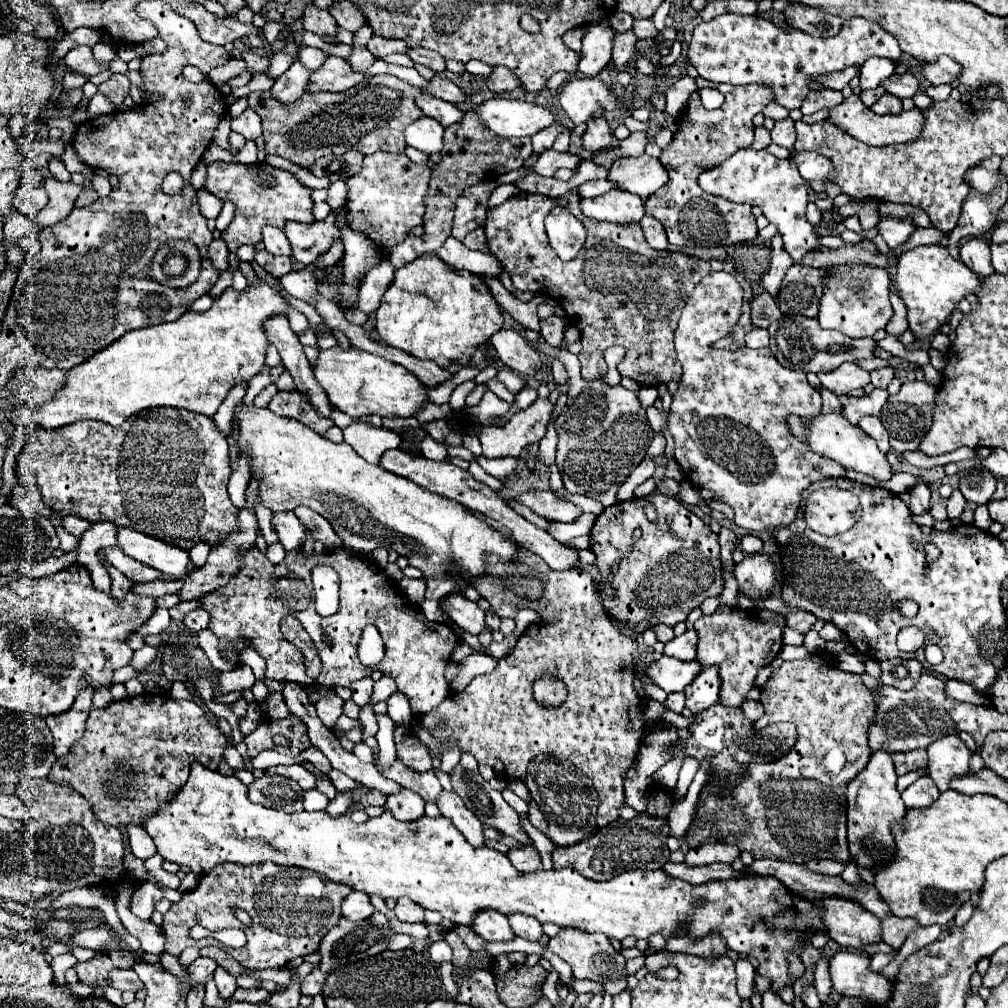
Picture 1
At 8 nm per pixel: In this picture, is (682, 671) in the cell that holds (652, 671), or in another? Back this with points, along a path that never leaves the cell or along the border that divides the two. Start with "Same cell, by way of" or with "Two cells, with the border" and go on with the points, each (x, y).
Same cell, by way of (663, 678), (684, 674)

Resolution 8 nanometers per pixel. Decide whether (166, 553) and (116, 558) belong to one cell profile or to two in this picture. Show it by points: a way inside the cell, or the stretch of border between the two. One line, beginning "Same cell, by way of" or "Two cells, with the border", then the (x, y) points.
Two cells, with the border (118, 547), (118, 549), (122, 550), (122, 553), (151, 568), (159, 570), (162, 574)

